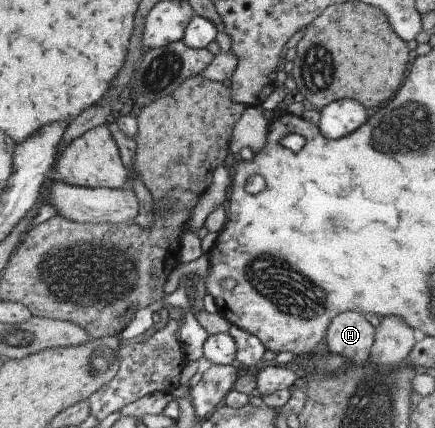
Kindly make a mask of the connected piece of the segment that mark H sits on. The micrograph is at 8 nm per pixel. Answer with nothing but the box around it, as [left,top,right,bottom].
[324,311,375,366]

